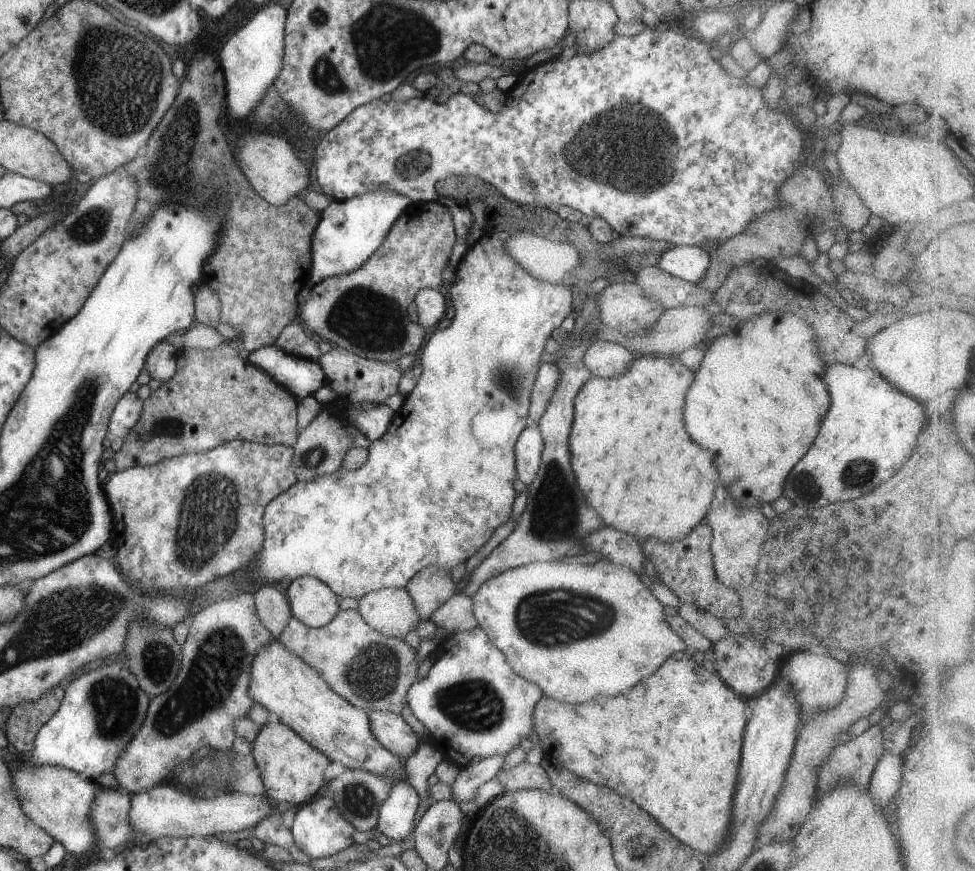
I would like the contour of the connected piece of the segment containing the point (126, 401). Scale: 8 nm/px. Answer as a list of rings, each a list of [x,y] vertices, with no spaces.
[[[126,392],[124,397],[118,400],[114,412],[110,418],[108,428],[109,437],[125,438],[128,432],[136,426],[143,410],[143,401],[136,393]]]

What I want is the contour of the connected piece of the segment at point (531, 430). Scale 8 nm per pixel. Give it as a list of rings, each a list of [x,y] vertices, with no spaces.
[[[538,424],[529,425],[520,434],[515,446],[517,479],[530,486],[538,474],[544,440]]]

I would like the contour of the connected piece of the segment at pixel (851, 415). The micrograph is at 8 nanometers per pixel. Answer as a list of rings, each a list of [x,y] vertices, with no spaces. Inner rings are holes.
[[[832,364],[826,367],[824,382],[831,399],[830,409],[812,447],[788,474],[782,490],[782,496],[806,511],[840,501],[857,500],[874,490],[878,484],[892,478],[910,458],[916,436],[924,426],[924,408],[910,396],[890,386],[890,382],[886,382],[886,378],[882,378],[871,366],[859,370],[852,365]]]

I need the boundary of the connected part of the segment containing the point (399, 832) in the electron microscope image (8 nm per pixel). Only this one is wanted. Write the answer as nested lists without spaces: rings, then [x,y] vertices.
[[[406,780],[398,782],[384,800],[375,828],[392,842],[411,838],[415,828],[415,814],[420,802],[416,790],[409,782]]]

